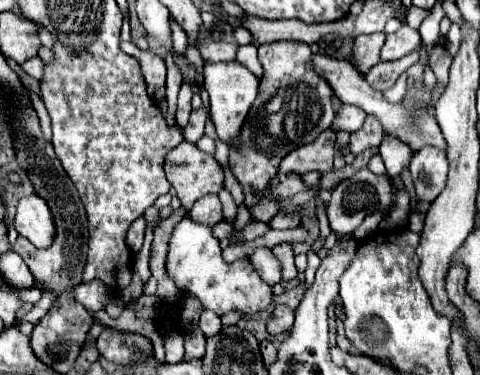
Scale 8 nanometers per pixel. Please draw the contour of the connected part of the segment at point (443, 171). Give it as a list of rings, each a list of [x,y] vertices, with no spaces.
[[[423,147],[411,159],[411,177],[415,183],[415,193],[421,201],[433,203],[443,191],[447,181],[447,155],[437,147]]]

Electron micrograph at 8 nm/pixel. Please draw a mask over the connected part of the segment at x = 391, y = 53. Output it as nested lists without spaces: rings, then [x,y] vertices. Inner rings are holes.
[[[403,25],[399,31],[387,35],[387,41],[381,49],[381,61],[395,61],[411,53],[421,43],[421,35],[409,25]]]

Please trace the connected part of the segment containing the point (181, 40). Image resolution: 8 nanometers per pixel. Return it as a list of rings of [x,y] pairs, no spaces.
[[[171,23],[171,27],[173,27],[173,47],[177,49],[179,55],[185,55],[185,51],[187,51],[185,33],[181,31],[181,27],[177,27],[177,23]]]

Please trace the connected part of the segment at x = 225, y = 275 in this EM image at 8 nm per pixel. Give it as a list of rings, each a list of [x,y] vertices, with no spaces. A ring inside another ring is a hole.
[[[185,217],[173,231],[167,253],[167,275],[175,281],[181,295],[191,295],[201,301],[203,309],[215,311],[219,317],[237,311],[243,317],[265,311],[273,301],[273,287],[267,285],[255,271],[249,259],[225,263],[221,257],[219,241],[213,237],[211,227],[193,223]]]

